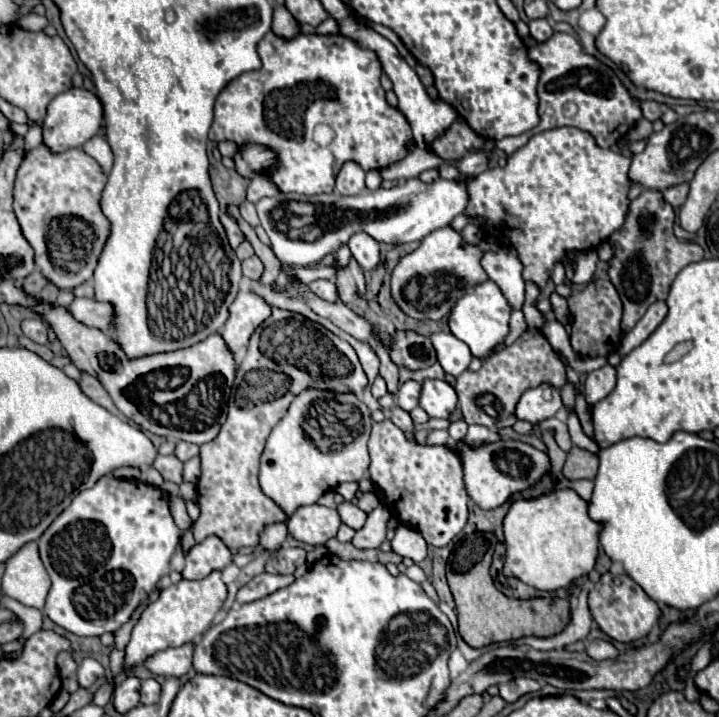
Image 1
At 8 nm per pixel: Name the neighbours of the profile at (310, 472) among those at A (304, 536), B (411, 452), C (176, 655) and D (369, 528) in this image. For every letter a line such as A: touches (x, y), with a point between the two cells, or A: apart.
A: touches (302, 505)
B: touches (367, 448)
C: apart
D: apart

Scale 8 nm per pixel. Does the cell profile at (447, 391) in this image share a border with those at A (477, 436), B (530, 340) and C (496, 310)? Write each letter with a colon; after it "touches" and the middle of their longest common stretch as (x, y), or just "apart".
A: apart
B: touches (456, 396)
C: apart

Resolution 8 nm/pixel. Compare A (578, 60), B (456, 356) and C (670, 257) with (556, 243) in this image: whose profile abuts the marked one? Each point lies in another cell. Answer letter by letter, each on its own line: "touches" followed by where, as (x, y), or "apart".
A: touches (560, 127)
B: apart
C: touches (622, 223)

